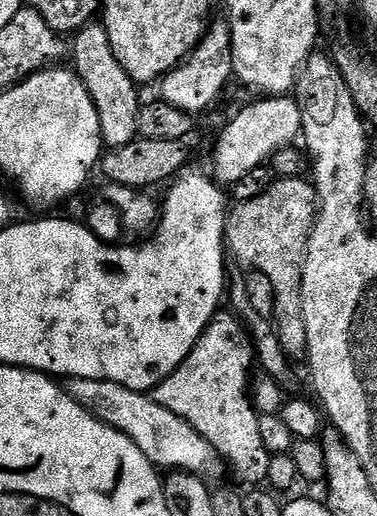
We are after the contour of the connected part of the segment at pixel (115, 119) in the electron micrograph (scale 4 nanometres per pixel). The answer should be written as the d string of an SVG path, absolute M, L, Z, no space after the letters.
M90 22L76 33L77 49L72 56L77 58L75 71L87 86L91 98L97 107L101 123L101 139L109 148L127 146L138 139L143 100L137 97L138 85L119 62L115 50L109 41L109 33L101 22Z

